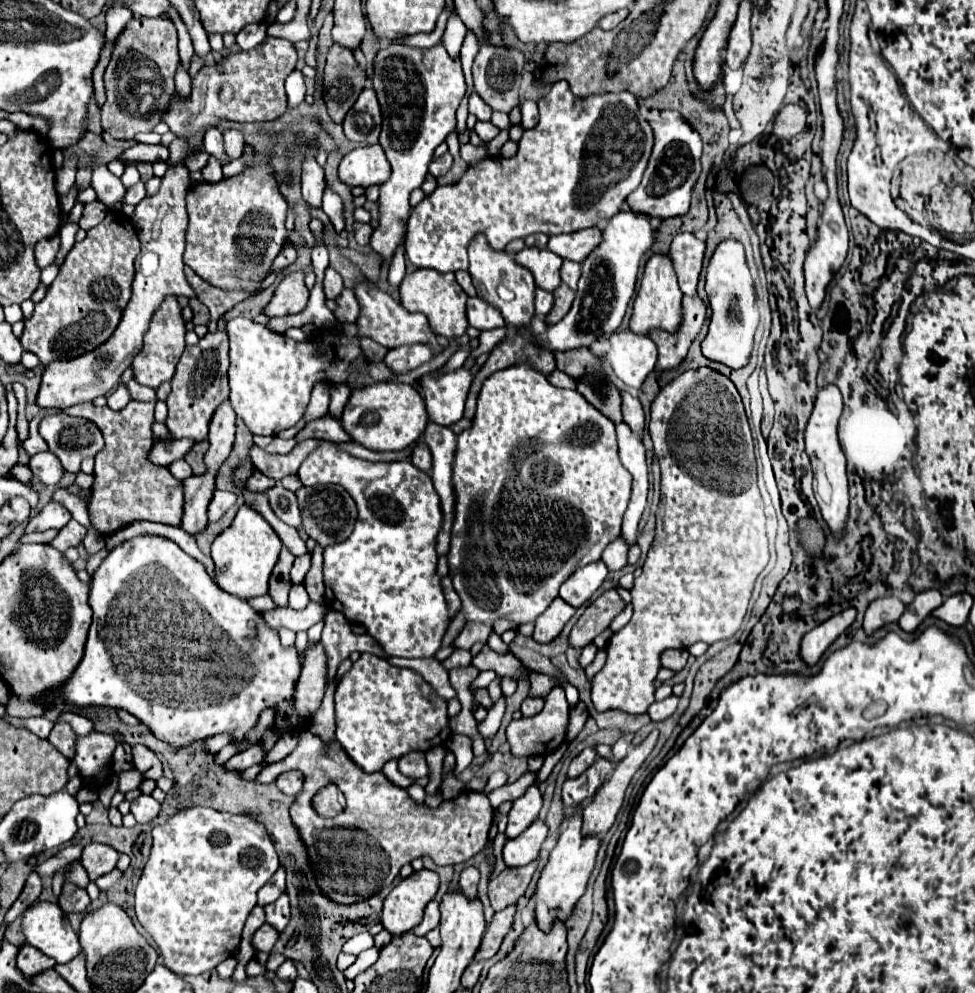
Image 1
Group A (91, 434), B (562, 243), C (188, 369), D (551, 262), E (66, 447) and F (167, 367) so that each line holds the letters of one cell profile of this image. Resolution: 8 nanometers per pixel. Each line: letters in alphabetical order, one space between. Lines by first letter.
A E
B
C
D
F

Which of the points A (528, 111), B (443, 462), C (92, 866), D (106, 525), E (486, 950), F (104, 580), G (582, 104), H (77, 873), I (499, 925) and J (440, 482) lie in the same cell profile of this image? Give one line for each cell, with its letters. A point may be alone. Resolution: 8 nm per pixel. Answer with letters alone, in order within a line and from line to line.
A
B J
C
D
E I
F
G
H

